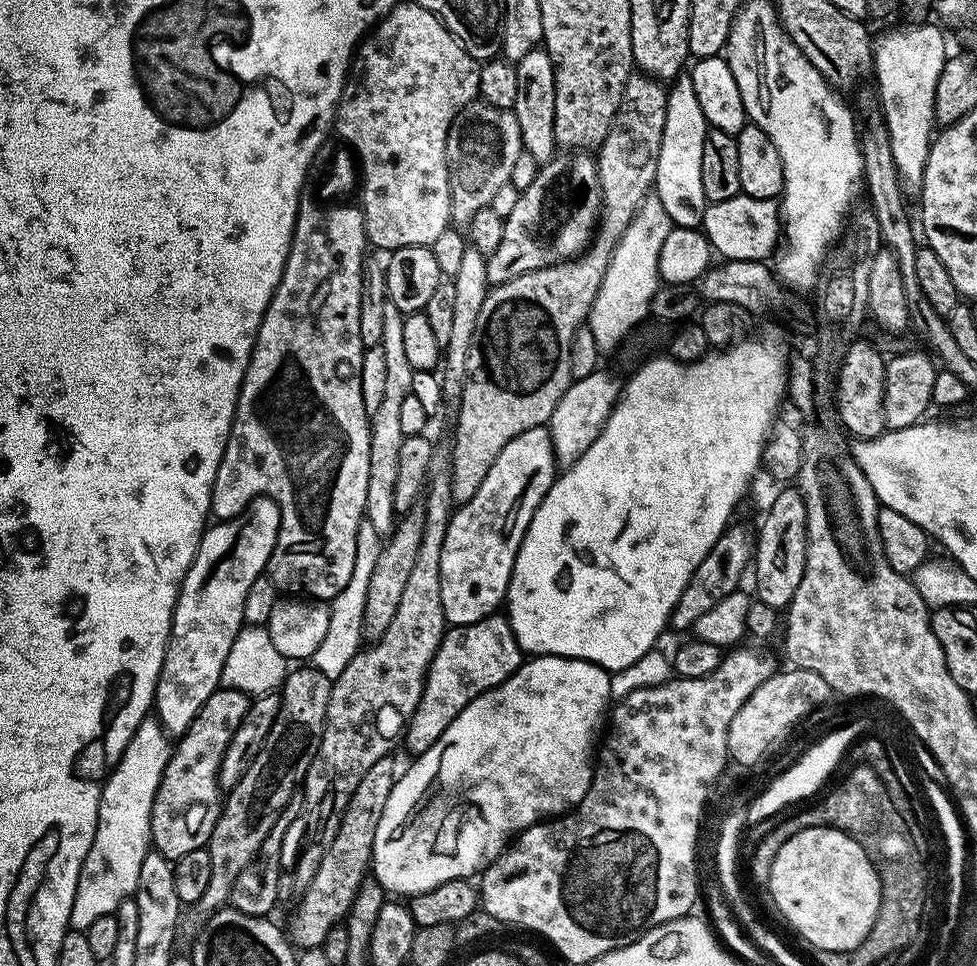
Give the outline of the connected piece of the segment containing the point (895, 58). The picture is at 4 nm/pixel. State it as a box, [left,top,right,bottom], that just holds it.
[873,24,948,197]

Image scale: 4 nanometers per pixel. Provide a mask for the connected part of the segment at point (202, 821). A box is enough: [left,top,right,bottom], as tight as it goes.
[150,687,250,861]

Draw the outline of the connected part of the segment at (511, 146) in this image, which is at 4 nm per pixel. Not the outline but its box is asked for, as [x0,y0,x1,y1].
[447,100,523,226]

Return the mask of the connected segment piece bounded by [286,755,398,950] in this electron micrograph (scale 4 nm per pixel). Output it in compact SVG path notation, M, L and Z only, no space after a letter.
M386 755L362 774L358 790L354 790L350 802L346 802L334 842L326 850L322 862L318 862L312 881L299 893L300 901L286 923L286 935L297 949L316 950L323 945L326 934L347 917L362 882L369 875L374 830L378 830L378 818L382 818L382 810L386 810L386 798L390 798L390 790L394 790L398 775L398 767L392 759L391 755Z

